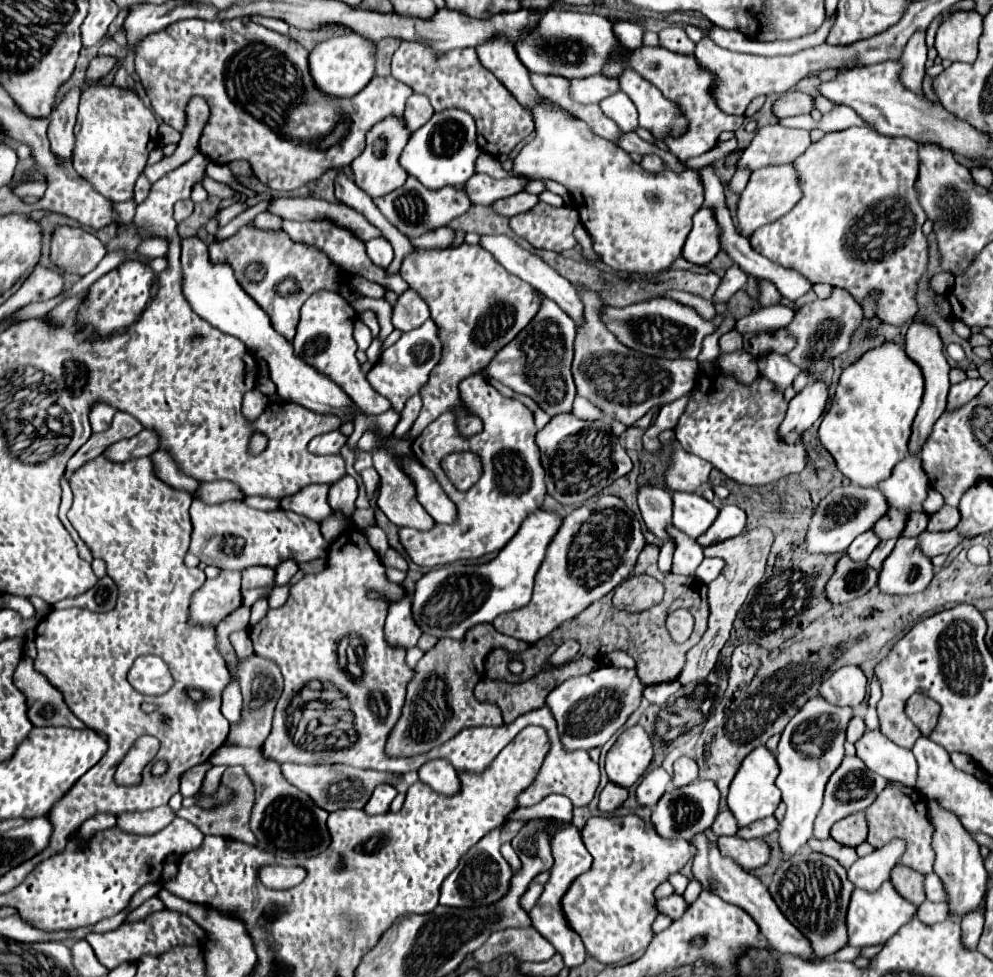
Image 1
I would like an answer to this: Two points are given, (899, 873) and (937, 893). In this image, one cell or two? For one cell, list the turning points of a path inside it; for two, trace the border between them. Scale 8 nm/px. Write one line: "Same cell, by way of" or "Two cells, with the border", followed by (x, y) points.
Two cells, with the border (925, 874), (925, 882), (923, 886), (925, 889), (925, 896), (927, 897), (927, 900)

